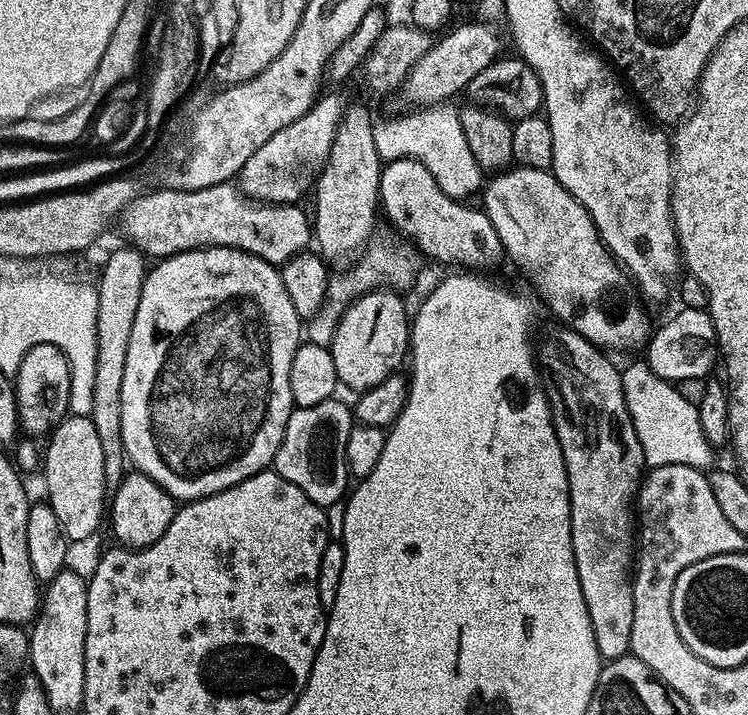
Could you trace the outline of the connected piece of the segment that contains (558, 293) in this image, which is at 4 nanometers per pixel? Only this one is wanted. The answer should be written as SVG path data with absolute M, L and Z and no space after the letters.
M512 166L501 170L483 185L483 194L482 211L488 215L490 222L494 222L494 230L498 230L505 257L520 264L522 271L528 272L529 278L536 283L541 298L560 319L557 321L561 325L571 328L579 336L585 336L601 350L640 350L645 347L654 328L654 324L648 321L648 312L643 308L645 305L635 295L632 297L628 293L629 277L622 271L616 259L608 253L607 246L600 240L598 230L582 202L578 202L578 198L574 198L570 190L562 187L549 169Z

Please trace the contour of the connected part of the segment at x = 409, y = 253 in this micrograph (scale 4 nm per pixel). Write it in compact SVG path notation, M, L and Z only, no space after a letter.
M377 239L369 243L368 247L360 254L355 265L339 274L333 275L328 282L328 298L320 307L320 313L306 324L306 336L313 344L331 345L332 336L336 333L336 323L340 321L340 316L345 307L357 300L367 292L374 292L378 288L385 287L389 290L405 290L412 284L412 279L416 276L420 264L418 253L411 243L387 244L386 241Z

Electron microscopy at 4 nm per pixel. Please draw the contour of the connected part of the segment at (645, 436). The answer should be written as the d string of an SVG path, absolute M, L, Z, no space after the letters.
M644 362L623 365L620 377L626 410L634 422L638 442L642 442L644 463L649 469L658 466L690 466L708 470L713 467L714 449L702 430L702 422L698 422L696 405L686 402L686 398L678 394L675 383L664 381L652 373Z

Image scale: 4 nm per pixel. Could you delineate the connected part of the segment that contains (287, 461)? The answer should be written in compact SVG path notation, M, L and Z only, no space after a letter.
M340 398L318 402L318 406L293 407L282 434L282 446L278 446L274 471L286 482L294 482L310 502L321 506L341 503L350 488L346 438L350 438L353 423L353 409L349 405L347 408Z

